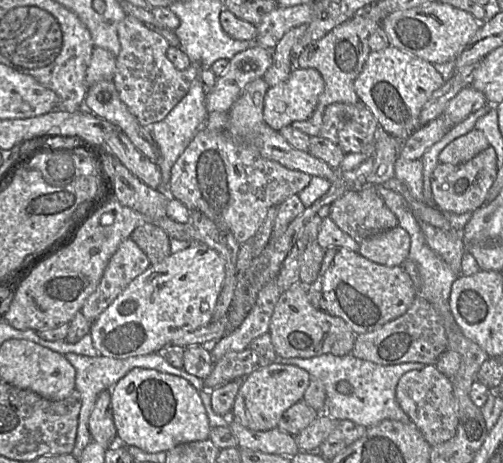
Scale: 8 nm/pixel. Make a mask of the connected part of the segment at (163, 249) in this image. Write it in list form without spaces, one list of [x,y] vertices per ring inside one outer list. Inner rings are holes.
[[[153,223],[136,227],[130,238],[147,255],[151,264],[159,263],[171,253],[169,236]]]

